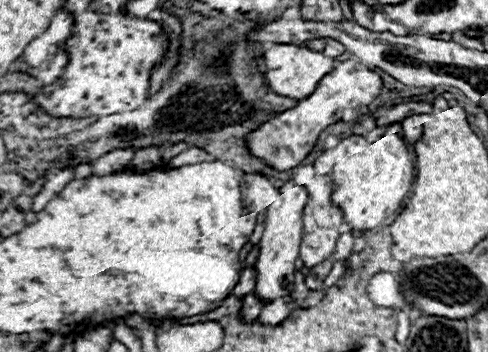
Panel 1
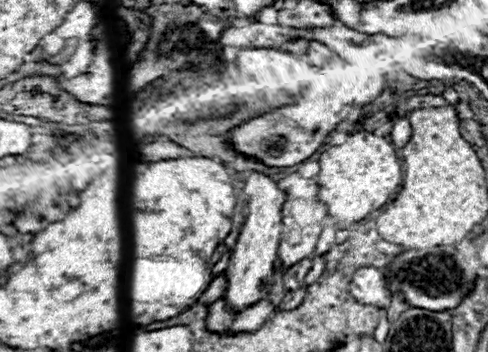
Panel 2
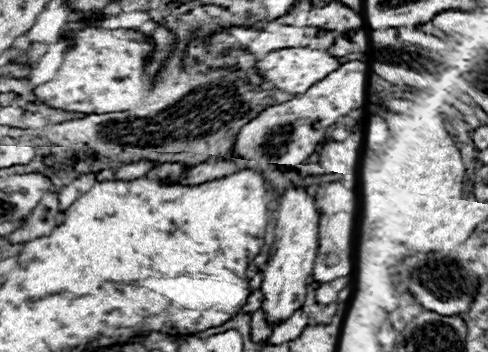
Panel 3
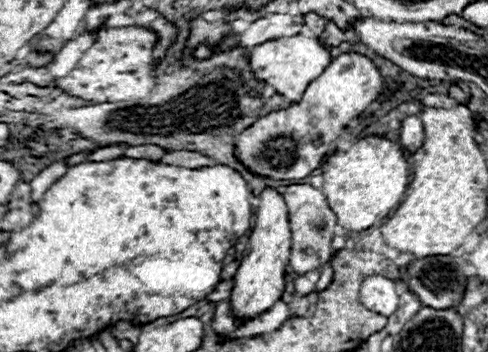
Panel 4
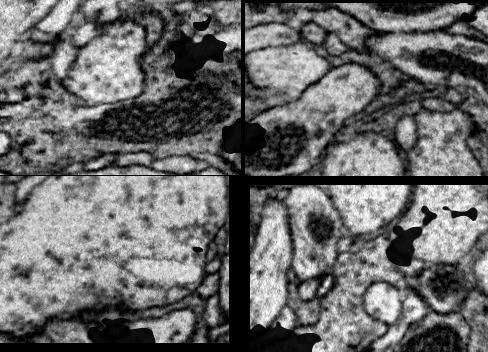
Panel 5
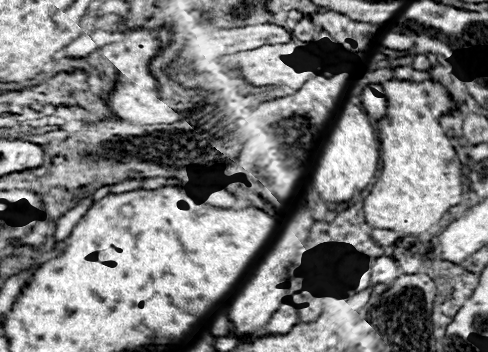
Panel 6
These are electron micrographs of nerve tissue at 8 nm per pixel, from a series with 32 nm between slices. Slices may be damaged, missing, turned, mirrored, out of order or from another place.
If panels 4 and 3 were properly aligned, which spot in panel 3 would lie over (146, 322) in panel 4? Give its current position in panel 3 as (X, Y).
(185, 333)

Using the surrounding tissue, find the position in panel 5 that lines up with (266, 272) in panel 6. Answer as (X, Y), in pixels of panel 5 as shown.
(268, 275)

